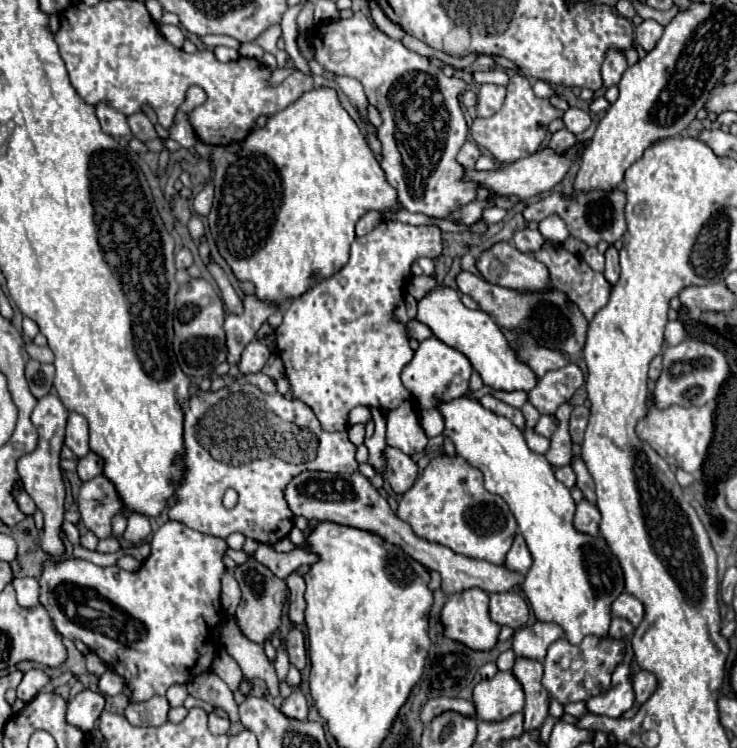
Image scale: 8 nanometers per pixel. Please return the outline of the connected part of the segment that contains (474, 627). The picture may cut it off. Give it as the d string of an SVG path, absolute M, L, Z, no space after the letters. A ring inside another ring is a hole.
M464 590L460 594L452 594L448 598L448 602L442 608L442 626L444 626L444 636L456 642L462 642L464 646L472 648L472 650L492 650L498 642L498 634L500 634L500 626L496 622L492 622L490 614L488 614L488 594L484 590Z

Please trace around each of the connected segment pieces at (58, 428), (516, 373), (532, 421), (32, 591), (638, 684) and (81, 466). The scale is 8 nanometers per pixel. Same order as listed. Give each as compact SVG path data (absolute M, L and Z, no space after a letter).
M48 394L40 398L32 412L32 424L38 430L38 448L18 460L18 474L20 480L24 482L24 490L44 514L42 548L50 556L64 554L64 544L60 540L60 526L64 520L64 496L66 496L66 488L60 472L60 448L64 444L64 418L68 418L68 410L64 408L64 404L58 400L56 394Z
M436 286L428 296L424 296L418 302L418 322L426 324L434 332L434 336L440 338L444 344L462 352L470 360L472 368L480 374L482 382L492 390L528 392L536 386L538 382L536 374L528 364L518 360L516 352L510 348L508 340L504 338L500 326L484 310L466 308L456 290L446 286Z
M526 402L521 408L521 410L526 420L526 426L534 428L538 420L540 419L539 411L534 408L529 402Z
M14 578L12 586L18 596L18 604L24 608L40 606L38 602L38 582L36 578Z
M640 670L634 674L634 692L636 692L636 702L638 704L644 704L652 694L654 690L658 688L658 680L652 672L646 672L646 670Z
M90 452L90 454L86 454L82 460L78 460L78 478L80 478L82 482L92 480L94 476L102 474L102 466L104 466L102 458Z

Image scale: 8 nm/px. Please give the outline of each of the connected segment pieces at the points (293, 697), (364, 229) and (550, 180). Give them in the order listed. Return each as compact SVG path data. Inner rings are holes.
M294 688L294 692L288 698L282 700L280 712L284 716L288 716L288 718L294 718L294 720L306 720L306 716L308 716L308 704L306 704L306 698L300 692L300 688Z
M366 212L366 214L358 220L358 224L356 224L356 234L358 234L358 236L364 236L364 234L372 232L372 230L380 224L380 220L382 220L380 212Z
M544 148L544 150L540 150L532 156L516 160L512 164L504 164L498 170L466 170L462 180L464 182L474 182L478 188L488 188L490 196L506 196L508 198L508 196L514 194L520 200L528 200L528 198L538 196L542 192L550 192L564 178L564 174L568 172L574 156L576 156L576 148L568 150L568 154L564 154L564 156L556 154L554 150Z

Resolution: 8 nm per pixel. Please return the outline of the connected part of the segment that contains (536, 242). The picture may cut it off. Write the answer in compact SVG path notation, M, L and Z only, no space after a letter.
M526 228L526 230L516 230L512 242L522 252L534 252L544 244L544 238L542 238L542 234L538 230L528 230Z

